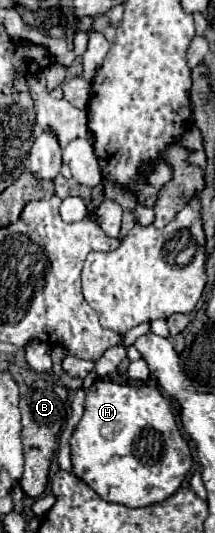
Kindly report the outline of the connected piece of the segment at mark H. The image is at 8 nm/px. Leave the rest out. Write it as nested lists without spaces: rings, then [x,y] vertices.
[[[92,384],[70,446],[72,472],[104,500],[132,508],[166,500],[180,488],[192,466],[192,454],[176,424],[170,400],[154,386]]]

